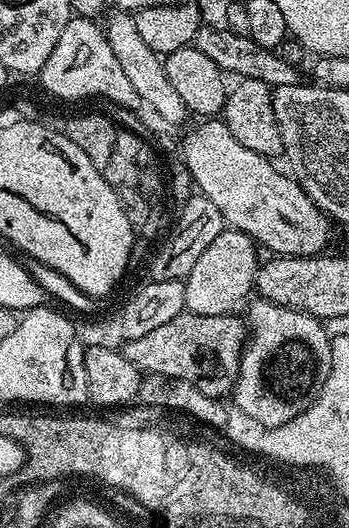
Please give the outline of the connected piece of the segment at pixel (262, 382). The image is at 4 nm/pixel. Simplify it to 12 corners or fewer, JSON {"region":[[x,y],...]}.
{"region":[[253,298],[236,407],[277,427],[332,368],[321,320]]}

